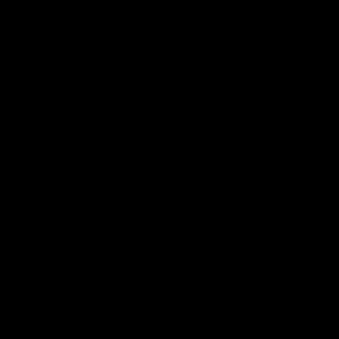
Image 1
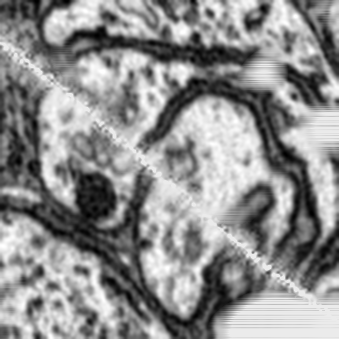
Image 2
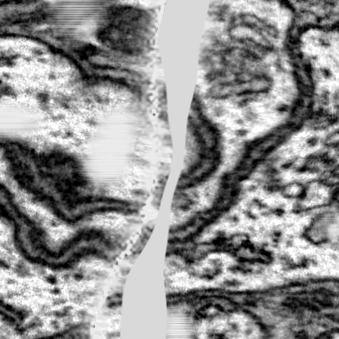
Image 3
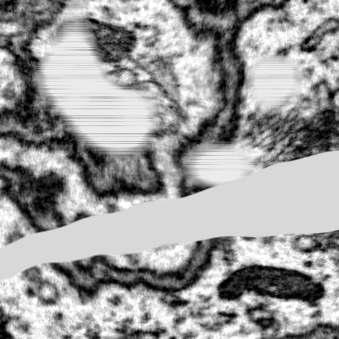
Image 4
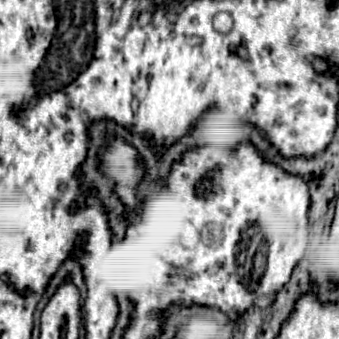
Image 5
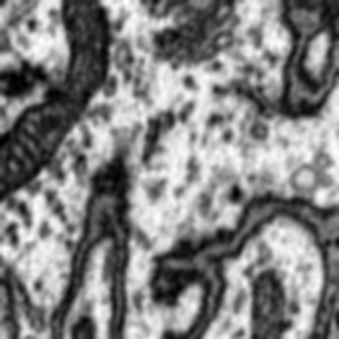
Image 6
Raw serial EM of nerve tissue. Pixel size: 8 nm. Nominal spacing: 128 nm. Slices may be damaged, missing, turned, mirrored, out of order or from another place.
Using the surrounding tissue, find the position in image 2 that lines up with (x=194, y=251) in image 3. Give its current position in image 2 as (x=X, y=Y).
(x=301, y=80)

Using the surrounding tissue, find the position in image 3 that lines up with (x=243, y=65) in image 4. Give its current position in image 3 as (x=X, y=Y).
(x=287, y=59)

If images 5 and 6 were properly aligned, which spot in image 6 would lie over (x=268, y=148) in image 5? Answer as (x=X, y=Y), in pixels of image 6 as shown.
(x=285, y=171)

